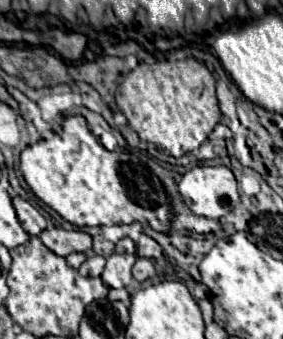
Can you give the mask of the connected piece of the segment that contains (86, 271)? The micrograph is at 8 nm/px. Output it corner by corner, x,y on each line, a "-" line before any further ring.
89,254
89,258
79,268
79,274
81,276
101,276
103,268
105,268
105,258
97,254

